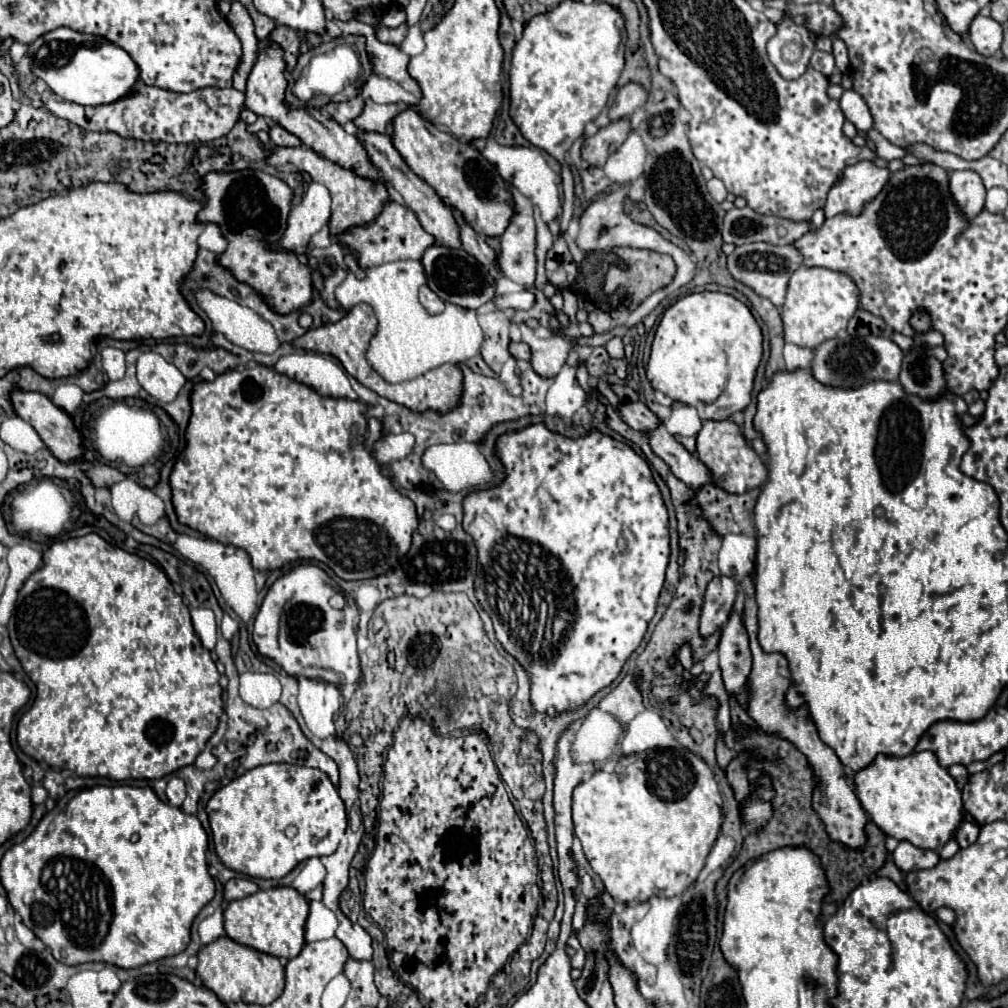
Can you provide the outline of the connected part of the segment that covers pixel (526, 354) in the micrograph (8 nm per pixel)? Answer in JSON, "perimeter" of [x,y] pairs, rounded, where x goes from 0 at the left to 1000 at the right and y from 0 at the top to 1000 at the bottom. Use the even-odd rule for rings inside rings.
{"perimeter":[[[505,340],[505,348],[507,348],[507,352],[511,354],[511,356],[521,356],[521,358],[525,358],[525,354],[527,354],[527,348],[525,348],[525,344],[521,342],[521,340]]]}

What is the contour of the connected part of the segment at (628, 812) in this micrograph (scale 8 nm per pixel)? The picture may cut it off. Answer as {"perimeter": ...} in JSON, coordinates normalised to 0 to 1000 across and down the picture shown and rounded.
{"perimeter":[[[648,743],[648,745],[640,745],[634,749],[626,749],[626,751],[618,751],[616,755],[612,755],[610,763],[606,767],[602,765],[590,765],[586,769],[584,775],[578,775],[570,781],[568,785],[568,818],[570,818],[570,830],[576,834],[578,838],[578,846],[588,862],[588,866],[596,872],[600,884],[606,888],[606,892],[610,896],[630,896],[630,894],[642,894],[644,890],[654,888],[654,890],[670,890],[676,888],[693,868],[693,864],[699,858],[699,852],[711,832],[711,828],[715,826],[715,816],[717,816],[717,809],[715,809],[715,787],[709,775],[707,765],[703,763],[703,759],[688,749],[688,747],[678,747],[672,743]]]}

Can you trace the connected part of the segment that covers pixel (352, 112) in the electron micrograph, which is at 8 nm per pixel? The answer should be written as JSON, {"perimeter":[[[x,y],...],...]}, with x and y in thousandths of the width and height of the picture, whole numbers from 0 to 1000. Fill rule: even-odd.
{"perimeter":[[[354,94],[352,98],[340,100],[340,102],[326,102],[322,106],[322,110],[336,122],[342,124],[346,120],[352,120],[358,114],[358,108],[362,106],[362,98],[358,94]]]}

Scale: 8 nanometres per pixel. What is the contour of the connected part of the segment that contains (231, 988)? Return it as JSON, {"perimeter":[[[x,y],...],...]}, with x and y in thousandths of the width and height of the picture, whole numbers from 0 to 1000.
{"perimeter":[[[217,930],[211,936],[199,939],[193,967],[221,995],[241,993],[245,997],[249,997],[249,995],[267,997],[283,981],[283,961],[275,949],[253,943],[249,939],[243,939],[243,938],[237,938],[227,930]]]}

